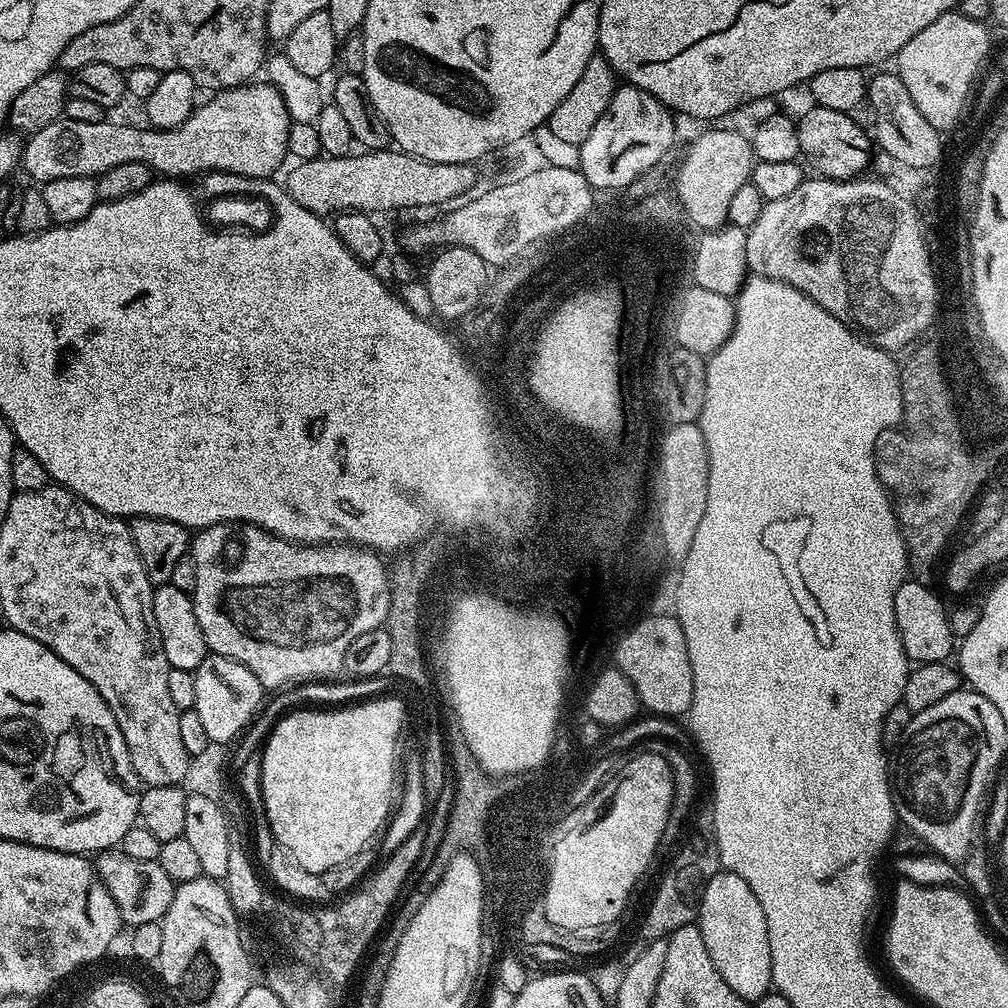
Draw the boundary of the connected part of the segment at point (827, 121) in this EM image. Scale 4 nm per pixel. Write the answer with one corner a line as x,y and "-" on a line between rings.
815,106
809,109
804,117
799,117
796,125
803,159
808,159
821,172
819,175
825,181
857,179
863,173
860,171
871,162
872,152
874,153
874,144
869,133
867,136
847,112

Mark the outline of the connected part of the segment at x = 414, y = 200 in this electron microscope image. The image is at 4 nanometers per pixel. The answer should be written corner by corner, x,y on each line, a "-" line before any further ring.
364,150
359,154
361,156
325,155
315,160
299,161
295,165
297,168
286,179
288,193
294,198
294,202
298,202
298,206
306,206
306,210
328,218
338,212
377,214
376,212
392,212
395,208
428,208
431,204
444,204
447,200
456,202
472,184
472,164
435,164
399,150

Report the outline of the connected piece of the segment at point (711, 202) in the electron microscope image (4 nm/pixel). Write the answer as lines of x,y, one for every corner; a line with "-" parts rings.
708,130
696,137
689,146
680,164
680,169
676,172
674,195
681,203
683,215
688,220
692,219
697,224
697,229
700,230
724,227
728,223
730,198
734,198
734,190
738,190
738,186
751,181
755,165
756,159
747,135
742,136
734,130

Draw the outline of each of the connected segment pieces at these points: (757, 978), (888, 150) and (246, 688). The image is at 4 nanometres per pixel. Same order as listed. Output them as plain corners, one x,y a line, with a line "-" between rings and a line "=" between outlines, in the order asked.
722,870
714,874
714,878
710,878
700,899
698,927
702,942
706,942
706,950
710,950
710,962
714,962
714,970
722,974
722,982
726,982
726,986
730,986
730,990
734,990
738,998
755,1002
773,991
770,934
766,926
766,914
762,914
762,902
758,902
754,890
750,890
750,886
746,886
746,882
738,878
738,874
=
895,71
880,72
876,77
868,80
867,107
872,107
872,124
876,127
874,132
874,144
895,160
899,167
905,164
931,164
939,156
945,155
945,137
919,112
918,106
910,99
910,93
902,83
902,78
=
209,654
194,673
194,711
206,729
208,741
231,745
236,735
243,733
252,724
254,717
261,711
266,700
266,689
250,674
242,662
225,656

